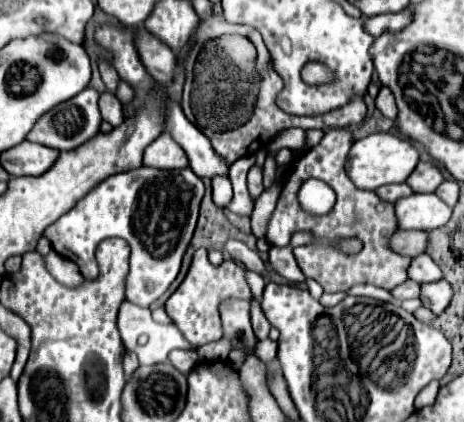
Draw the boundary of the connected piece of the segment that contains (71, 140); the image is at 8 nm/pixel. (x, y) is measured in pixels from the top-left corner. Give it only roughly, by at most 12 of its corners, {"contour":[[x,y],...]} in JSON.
{"contour":[[85,88],[35,122],[29,142],[59,152],[99,132],[99,94]]}

